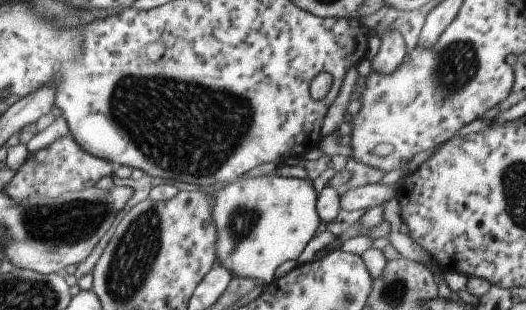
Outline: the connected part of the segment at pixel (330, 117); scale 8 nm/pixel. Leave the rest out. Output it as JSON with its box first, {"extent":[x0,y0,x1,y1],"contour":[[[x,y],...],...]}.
{"extent":[321,65,357,140],"contour":[[[352,65],[348,67],[346,74],[343,76],[338,96],[335,96],[334,102],[328,108],[323,125],[321,126],[322,140],[325,136],[336,132],[342,120],[348,115],[346,108],[348,108],[348,104],[355,90],[357,74],[357,67]]]}

